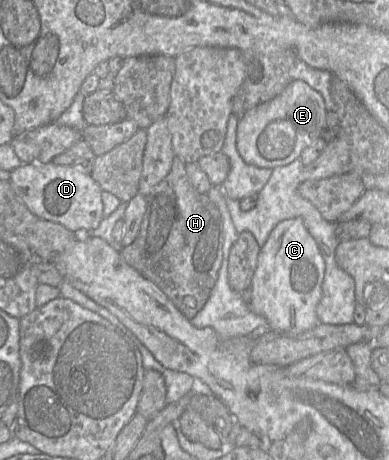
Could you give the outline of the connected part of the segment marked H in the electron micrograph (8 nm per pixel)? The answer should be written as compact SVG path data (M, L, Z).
M178 156L173 158L172 166L167 176L155 185L148 195L145 196L146 209L140 225L139 232L135 240L128 246L120 247L120 254L124 261L139 272L144 278L155 284L175 305L175 307L189 320L191 320L205 305L212 288L214 287L218 278L218 272L222 264L223 259L223 243L224 243L224 231L223 221L220 211L217 205L209 198L206 193L199 193L196 191L188 180L186 169L186 163Z

